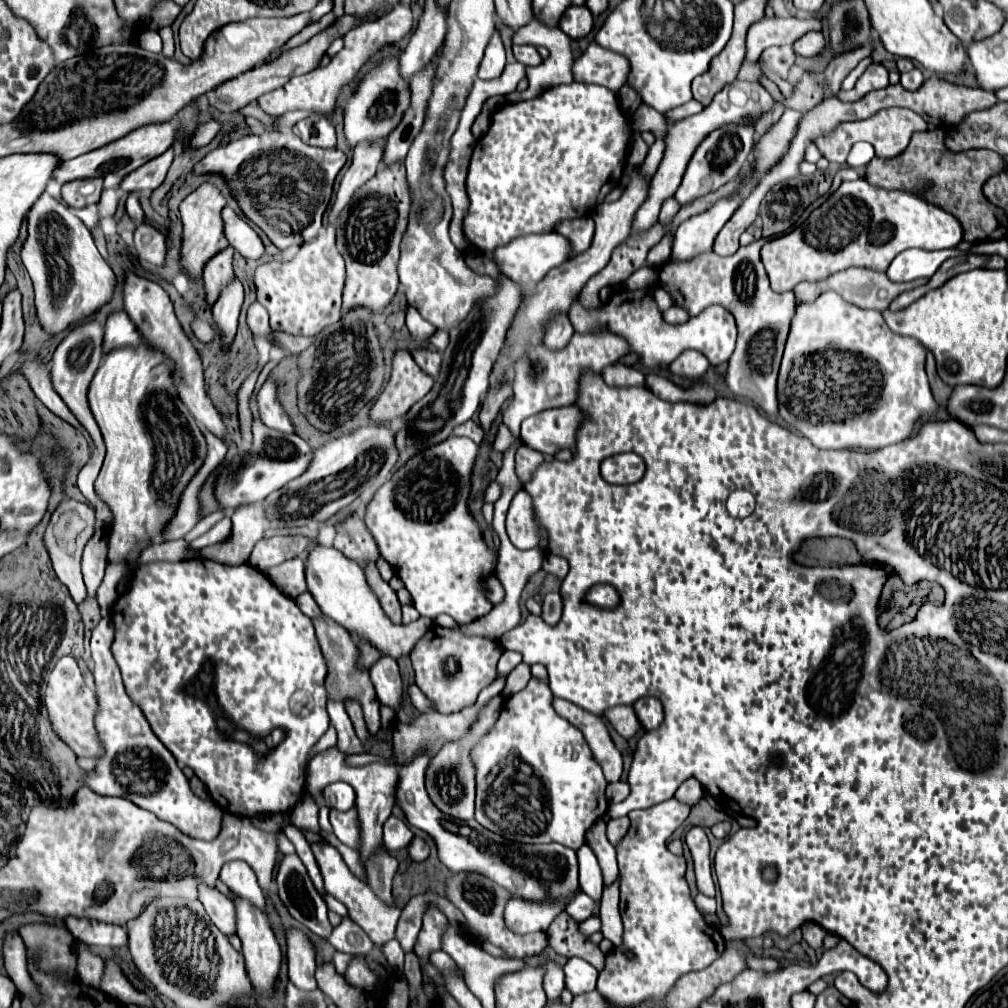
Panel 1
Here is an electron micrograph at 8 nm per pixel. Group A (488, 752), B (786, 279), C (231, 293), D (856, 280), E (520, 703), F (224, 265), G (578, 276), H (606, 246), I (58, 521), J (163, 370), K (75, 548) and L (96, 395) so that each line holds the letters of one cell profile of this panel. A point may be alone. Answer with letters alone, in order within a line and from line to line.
A E
B
C
D
F
G H
I K
J L

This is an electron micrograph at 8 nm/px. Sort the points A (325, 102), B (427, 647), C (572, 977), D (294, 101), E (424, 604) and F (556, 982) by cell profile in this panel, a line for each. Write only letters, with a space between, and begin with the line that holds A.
A D
B
C
E
F

